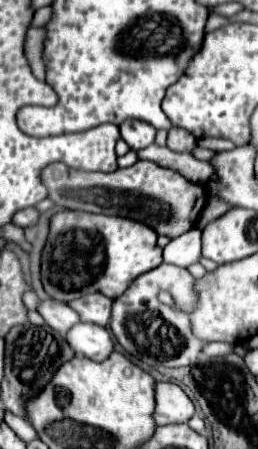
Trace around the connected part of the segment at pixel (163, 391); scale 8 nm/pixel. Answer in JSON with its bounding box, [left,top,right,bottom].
[154,382,194,426]

